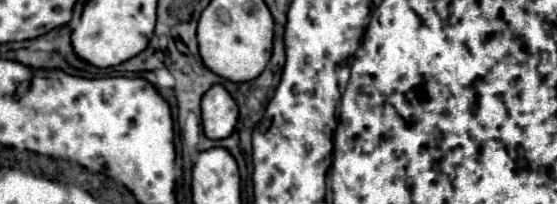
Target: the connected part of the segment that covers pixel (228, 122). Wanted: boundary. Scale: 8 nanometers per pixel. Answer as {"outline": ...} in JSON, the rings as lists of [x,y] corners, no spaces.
{"outline":[[[214,84],[202,96],[202,126],[212,140],[228,138],[238,122],[238,106],[224,86]]]}

